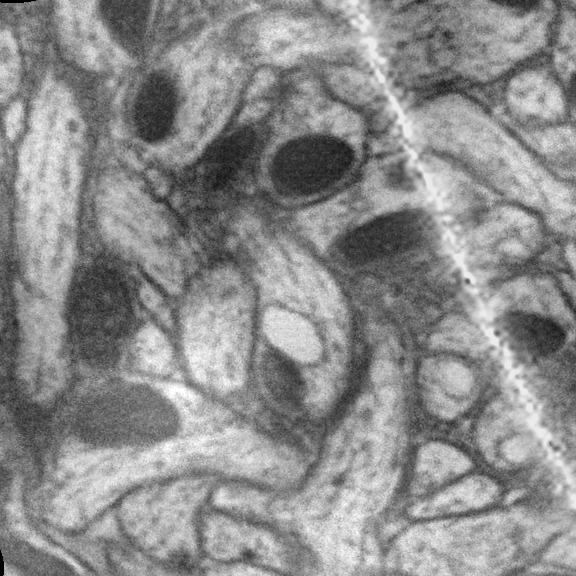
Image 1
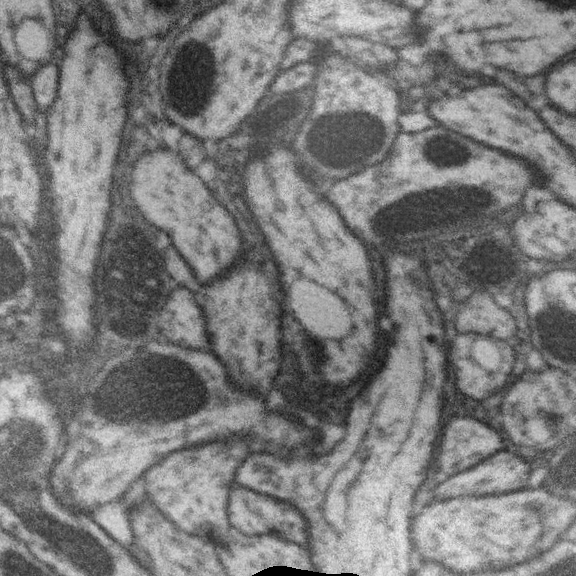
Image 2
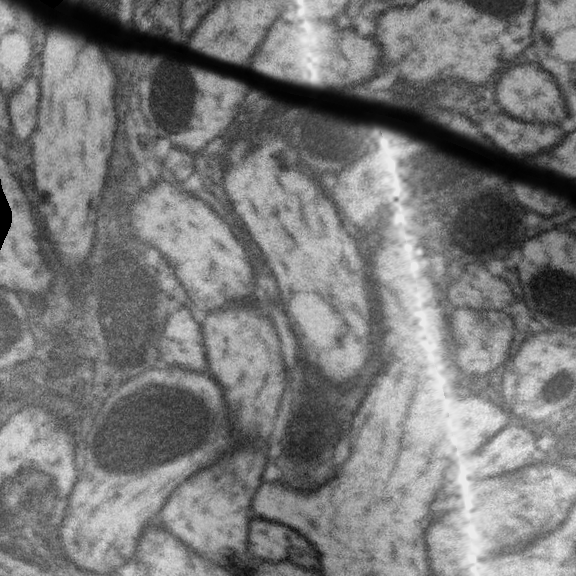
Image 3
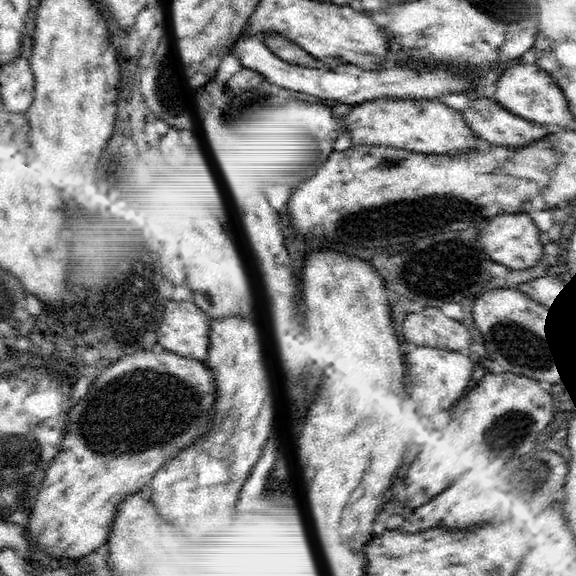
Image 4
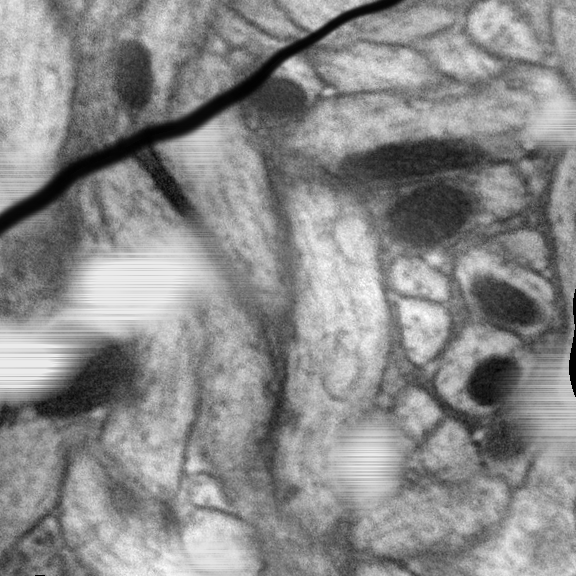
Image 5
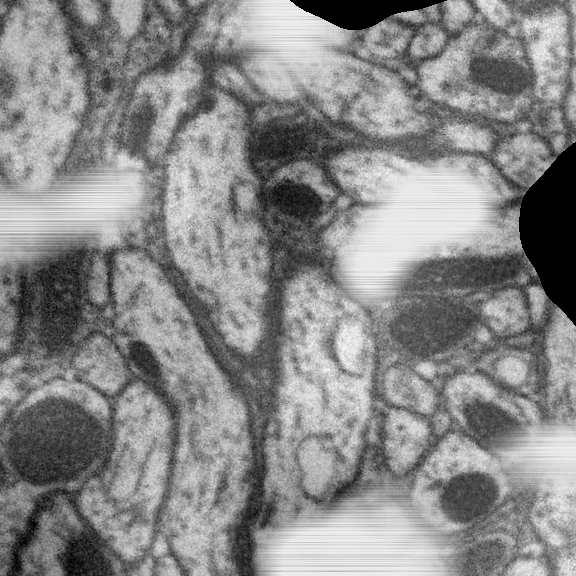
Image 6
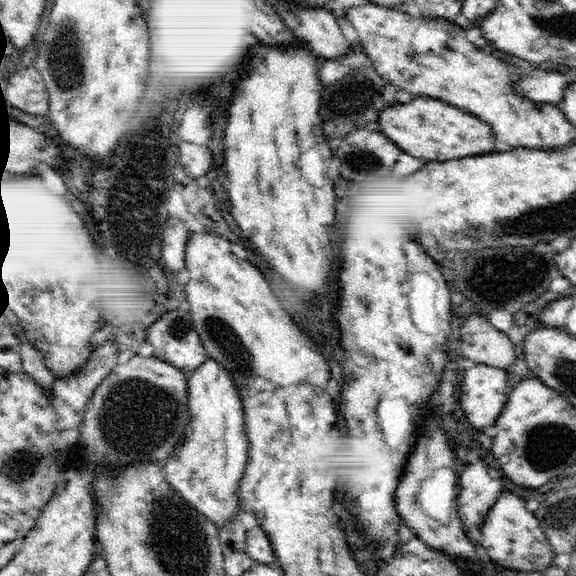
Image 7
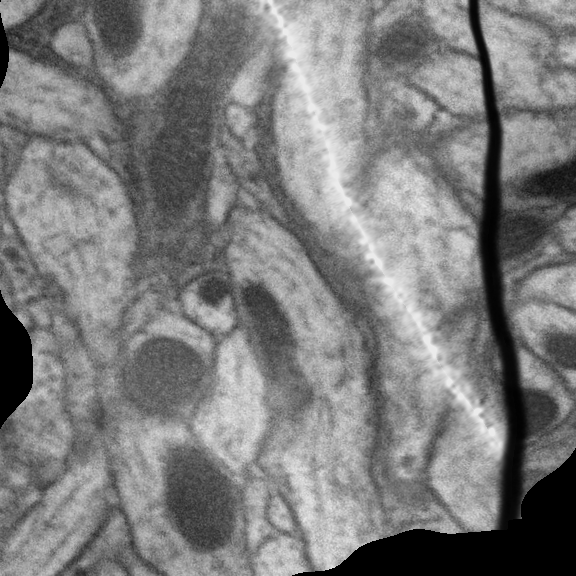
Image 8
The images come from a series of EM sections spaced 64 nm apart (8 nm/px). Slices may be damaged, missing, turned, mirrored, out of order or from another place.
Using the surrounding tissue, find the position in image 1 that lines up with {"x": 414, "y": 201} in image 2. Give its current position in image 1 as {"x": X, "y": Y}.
{"x": 384, "y": 224}

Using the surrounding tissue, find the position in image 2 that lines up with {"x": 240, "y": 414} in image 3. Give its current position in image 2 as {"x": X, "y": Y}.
{"x": 235, "y": 389}

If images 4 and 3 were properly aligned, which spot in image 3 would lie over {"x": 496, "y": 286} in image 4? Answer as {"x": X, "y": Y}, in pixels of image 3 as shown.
{"x": 539, "y": 235}

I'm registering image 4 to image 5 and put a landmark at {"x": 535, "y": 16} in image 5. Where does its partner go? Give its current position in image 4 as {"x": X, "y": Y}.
{"x": 573, "y": 81}

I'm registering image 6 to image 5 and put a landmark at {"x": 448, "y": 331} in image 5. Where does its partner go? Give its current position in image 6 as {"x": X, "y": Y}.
{"x": 430, "y": 444}

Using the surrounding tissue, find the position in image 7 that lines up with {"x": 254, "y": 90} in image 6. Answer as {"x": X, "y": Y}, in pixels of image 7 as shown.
{"x": 311, "y": 56}

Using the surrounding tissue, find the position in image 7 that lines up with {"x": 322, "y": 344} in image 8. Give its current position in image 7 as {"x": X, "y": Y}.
{"x": 289, "y": 375}

